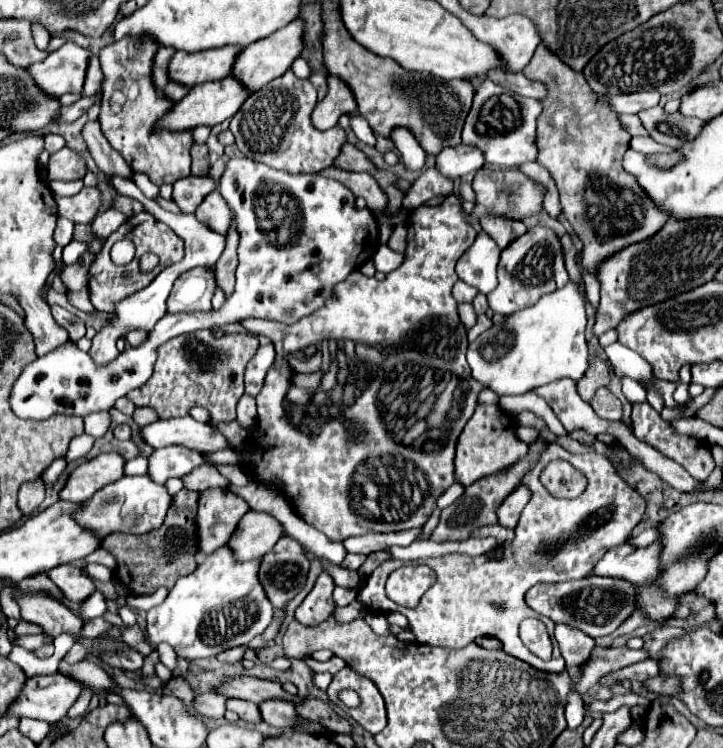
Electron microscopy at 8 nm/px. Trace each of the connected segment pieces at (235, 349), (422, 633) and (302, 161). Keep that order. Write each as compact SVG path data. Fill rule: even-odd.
M200 329L200 331L194 331L194 333L178 335L178 337L170 339L170 341L166 341L158 349L154 375L142 387L130 391L128 399L136 407L152 407L158 413L158 419L170 419L170 417L188 415L192 407L200 405L200 407L208 409L208 413L210 413L208 425L216 429L220 423L228 423L228 421L236 419L236 403L238 403L238 399L244 393L244 371L246 371L248 361L258 351L258 347L260 347L258 337L252 335L252 333L236 333L236 335L216 337L214 331Z
M548 443L546 449L540 453L538 461L532 469L522 477L522 485L532 491L528 505L522 511L522 517L516 525L516 537L508 547L492 549L484 555L470 557L464 553L448 553L442 557L428 557L418 559L414 563L426 563L438 575L438 581L424 593L416 609L406 609L390 601L384 593L386 577L392 569L402 567L404 563L398 559L384 561L370 577L362 581L358 591L358 603L368 613L390 613L398 611L408 617L412 631L416 637L424 637L426 645L446 647L446 649L462 649L472 643L478 635L494 635L504 643L504 651L530 663L540 671L560 673L564 669L564 661L558 643L554 639L555 623L547 617L536 614L526 605L526 591L544 581L570 581L586 577L594 563L614 545L624 543L630 537L630 531L644 515L644 499L636 493L636 489L622 483L612 465L604 457L596 457L592 453L574 455L560 447L558 443ZM554 459L564 459L574 465L586 479L586 491L576 499L556 499L550 491L542 485L540 473L544 471L546 463ZM494 601L502 601L506 611L496 611L492 607ZM526 617L540 619L552 639L553 651L550 661L542 661L532 655L518 637L518 625Z
M290 69L252 93L238 113L230 119L230 131L236 137L238 149L252 161L266 163L288 173L316 173L334 163L346 135L340 125L328 131L316 131L310 113L316 105L316 89L308 79L298 79Z

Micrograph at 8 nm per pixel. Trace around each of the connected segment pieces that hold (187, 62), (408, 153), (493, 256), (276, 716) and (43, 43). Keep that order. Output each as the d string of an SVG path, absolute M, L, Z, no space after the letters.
M240 47L210 49L206 53L174 53L168 65L168 77L184 87L194 87L208 81L218 81L230 75L230 67Z
M396 127L392 133L392 141L398 147L402 159L404 159L404 167L408 171L420 171L424 169L426 163L426 153L424 149L418 145L418 141L412 137L412 133L408 129Z
M478 231L474 245L470 245L470 249L458 259L456 273L464 283L488 295L496 287L498 257L500 249L494 245L494 239L484 231Z
M264 701L260 703L260 711L262 711L262 719L268 725L280 729L292 729L298 725L300 719L296 707L288 701Z
M37 23L33 24L31 26L31 29L34 42L38 49L45 50L51 38L50 34L48 33L48 31L46 31L46 29L44 29L44 27L42 27L42 25Z

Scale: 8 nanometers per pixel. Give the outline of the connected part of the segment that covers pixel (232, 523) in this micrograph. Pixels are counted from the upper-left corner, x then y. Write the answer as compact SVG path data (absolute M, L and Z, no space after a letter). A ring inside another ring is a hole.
M228 489L202 491L196 513L198 557L206 557L222 547L248 509L248 503Z

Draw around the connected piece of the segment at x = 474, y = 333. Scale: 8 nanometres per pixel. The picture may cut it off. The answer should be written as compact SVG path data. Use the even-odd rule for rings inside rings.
M478 315L478 321L476 321L476 325L468 331L468 341L474 341L480 333L484 333L484 331L488 331L492 327L492 321L486 317L486 315Z

